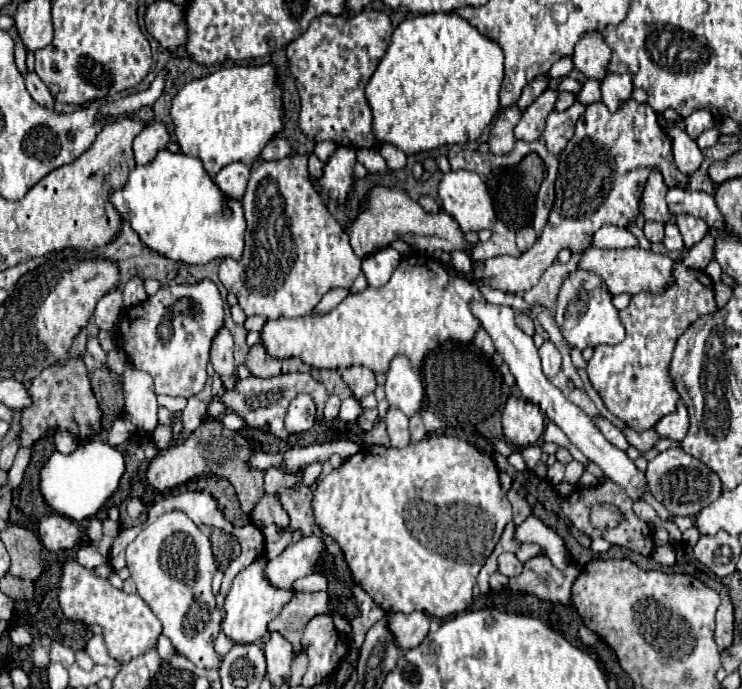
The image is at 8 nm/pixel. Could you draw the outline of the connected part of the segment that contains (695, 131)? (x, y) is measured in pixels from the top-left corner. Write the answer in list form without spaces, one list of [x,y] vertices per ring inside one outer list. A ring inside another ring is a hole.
[[[696,110],[686,118],[686,132],[692,140],[696,140],[708,128],[714,128],[714,118],[706,110]]]

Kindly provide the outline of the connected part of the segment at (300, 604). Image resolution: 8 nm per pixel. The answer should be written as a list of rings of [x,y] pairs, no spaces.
[[[294,592],[292,600],[282,608],[282,614],[270,622],[270,632],[280,632],[298,654],[302,650],[300,638],[306,624],[318,616],[328,614],[328,594],[326,592]]]

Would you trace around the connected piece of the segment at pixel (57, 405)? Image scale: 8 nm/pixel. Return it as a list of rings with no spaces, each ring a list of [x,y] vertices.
[[[68,356],[64,364],[52,364],[44,368],[28,388],[28,394],[32,396],[32,404],[24,408],[20,418],[20,446],[28,448],[36,444],[48,430],[66,430],[78,438],[82,444],[84,440],[90,440],[90,436],[102,432],[102,412],[98,406],[98,400],[94,398],[90,378],[84,366],[82,356]]]

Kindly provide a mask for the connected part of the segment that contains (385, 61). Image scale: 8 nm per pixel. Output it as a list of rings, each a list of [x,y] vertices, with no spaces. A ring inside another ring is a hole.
[[[444,12],[406,18],[392,32],[386,54],[366,84],[366,100],[372,110],[372,132],[380,144],[392,144],[404,154],[478,140],[500,108],[498,94],[502,78],[504,54],[500,46],[480,34],[464,18]]]

